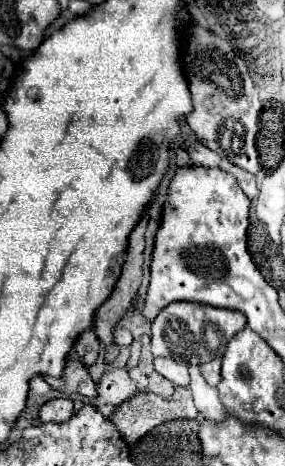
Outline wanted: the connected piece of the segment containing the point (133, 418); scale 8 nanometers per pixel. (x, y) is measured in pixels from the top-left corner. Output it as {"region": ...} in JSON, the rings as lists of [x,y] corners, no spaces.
{"region":[[[176,389],[170,399],[164,399],[164,397],[154,395],[154,393],[138,393],[132,399],[118,405],[116,411],[110,415],[110,421],[114,421],[114,425],[118,427],[118,431],[124,437],[124,441],[128,445],[134,445],[160,423],[166,423],[172,419],[196,419],[196,415],[198,415],[198,409],[194,407],[190,389]]]}

